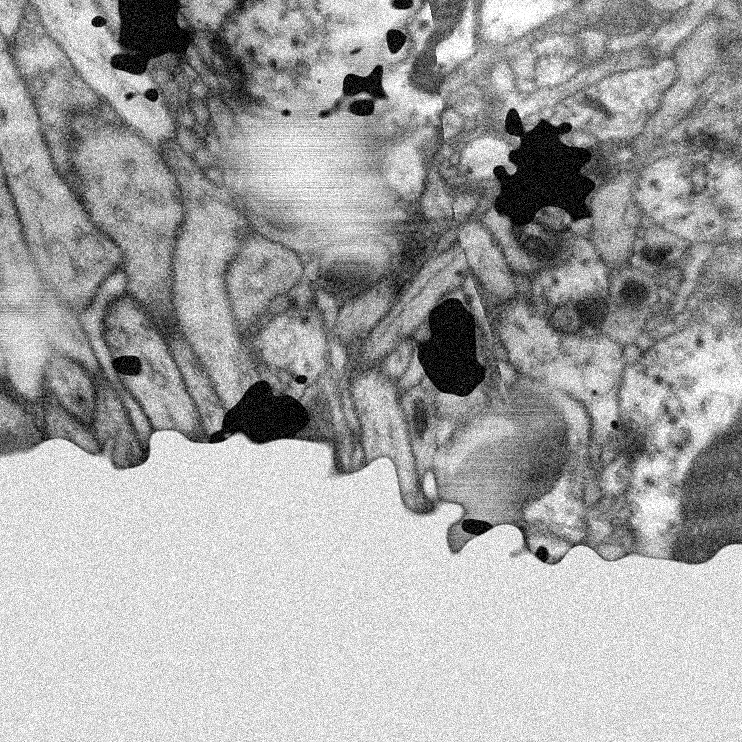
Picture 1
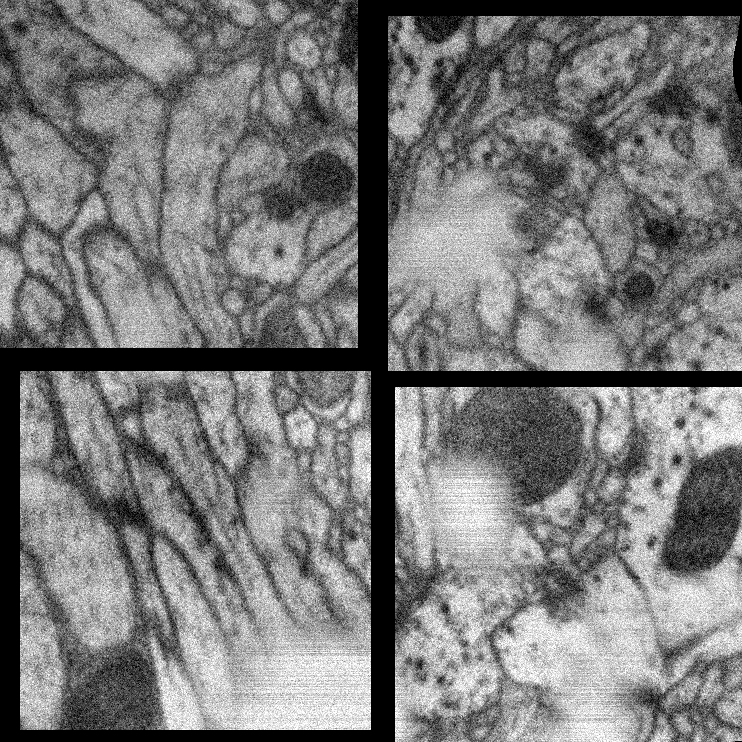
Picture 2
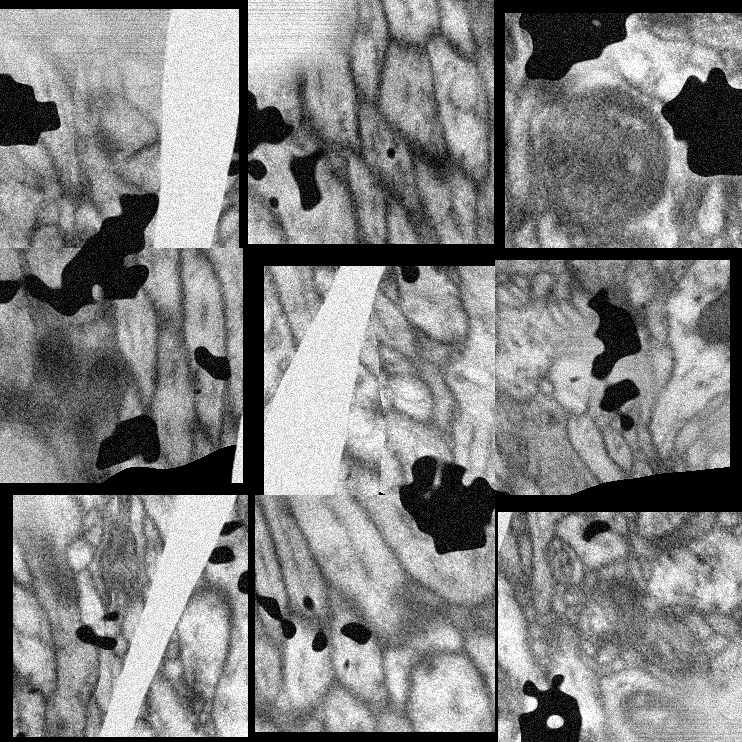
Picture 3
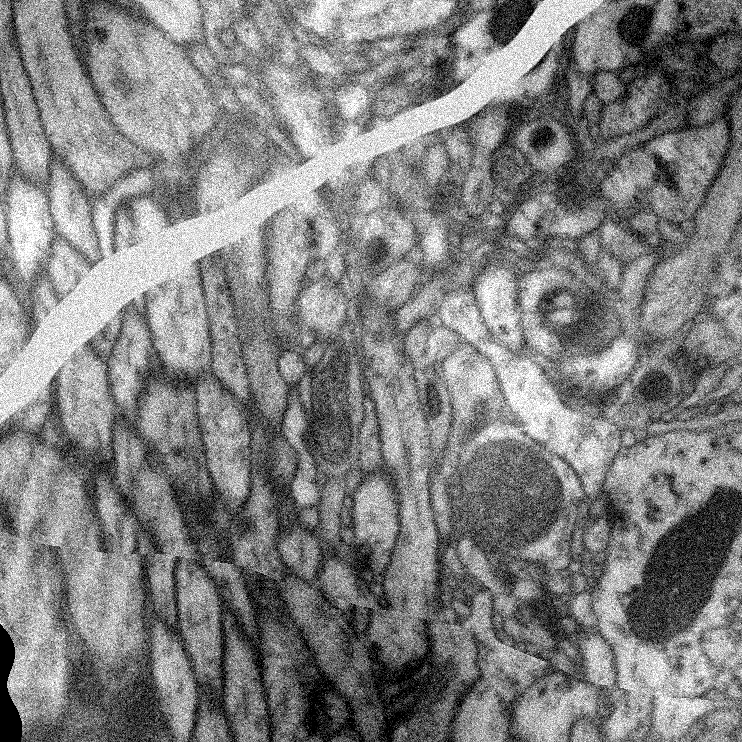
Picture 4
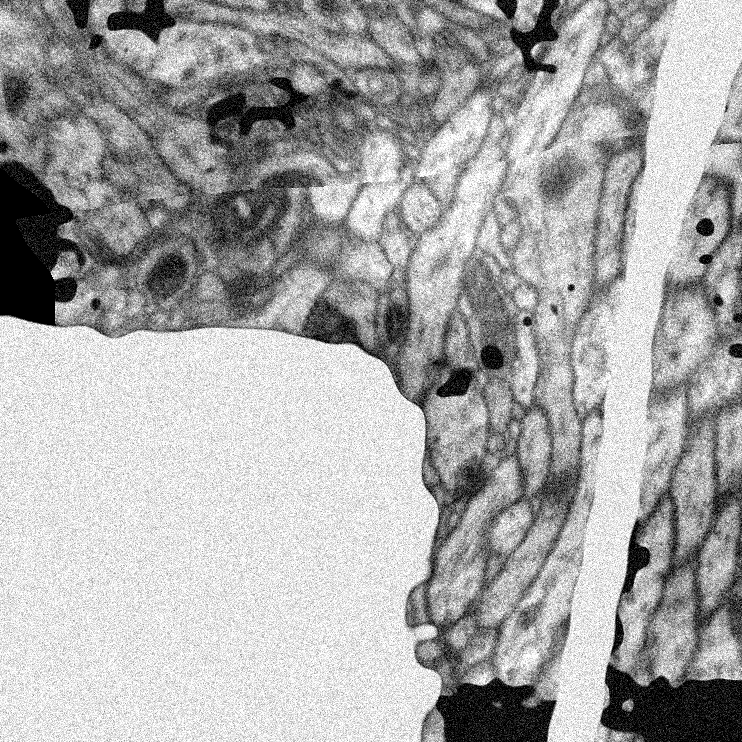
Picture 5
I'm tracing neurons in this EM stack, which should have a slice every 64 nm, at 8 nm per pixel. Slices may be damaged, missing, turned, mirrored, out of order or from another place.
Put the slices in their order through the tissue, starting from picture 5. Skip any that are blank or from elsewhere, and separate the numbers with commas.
5, 3, 4, 1, 2

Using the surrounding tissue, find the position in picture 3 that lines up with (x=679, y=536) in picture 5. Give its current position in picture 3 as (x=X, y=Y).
(x=170, y=273)

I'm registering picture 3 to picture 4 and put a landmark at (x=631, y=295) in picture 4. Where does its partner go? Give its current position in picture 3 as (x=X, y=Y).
(x=702, y=690)

